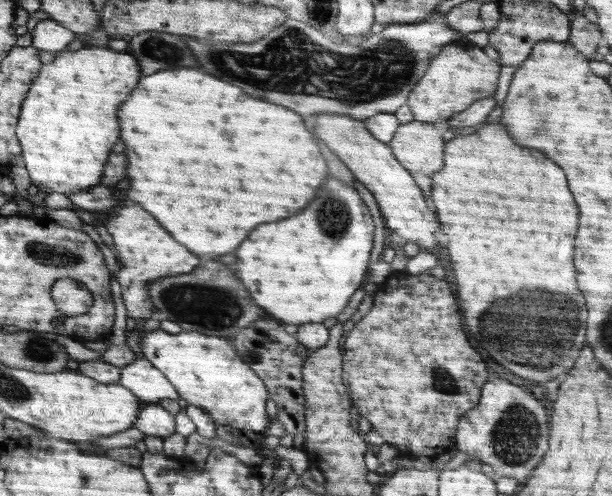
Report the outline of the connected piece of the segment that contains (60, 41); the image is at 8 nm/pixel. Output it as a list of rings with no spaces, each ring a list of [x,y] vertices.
[[[52,18],[40,21],[32,35],[33,45],[36,48],[55,54],[66,50],[76,40],[76,37],[79,38],[76,31],[70,30],[63,23]]]

